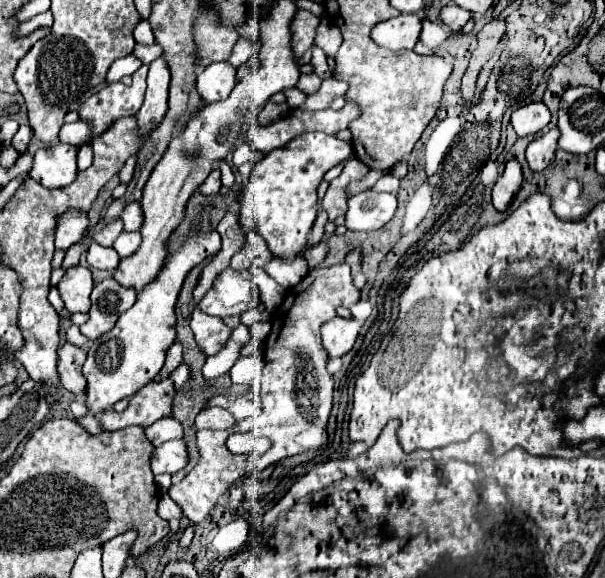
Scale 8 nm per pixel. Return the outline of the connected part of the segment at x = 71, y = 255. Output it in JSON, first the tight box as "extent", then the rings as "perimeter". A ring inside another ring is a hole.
{"extent":[62,231,92,271],"perimeter":[[[90,231],[88,239],[86,239],[84,243],[78,243],[78,245],[72,245],[72,249],[68,249],[68,251],[66,251],[66,255],[64,255],[64,261],[62,261],[62,269],[64,269],[64,271],[66,271],[66,269],[70,269],[70,267],[76,267],[76,265],[78,265],[78,259],[80,259],[82,251],[84,251],[84,249],[88,247],[90,239],[92,239],[92,231]]]}

